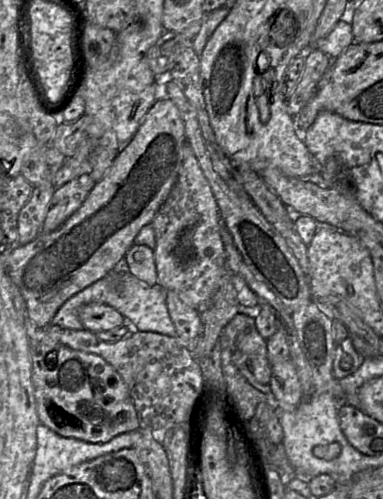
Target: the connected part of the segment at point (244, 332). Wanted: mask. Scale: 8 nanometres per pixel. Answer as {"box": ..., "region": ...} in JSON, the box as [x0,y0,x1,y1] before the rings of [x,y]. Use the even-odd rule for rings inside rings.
{"box":[226,314,271,395],"region":[[[237,314],[226,328],[234,365],[259,392],[271,395],[271,364],[266,340],[259,334],[255,318]]]}

